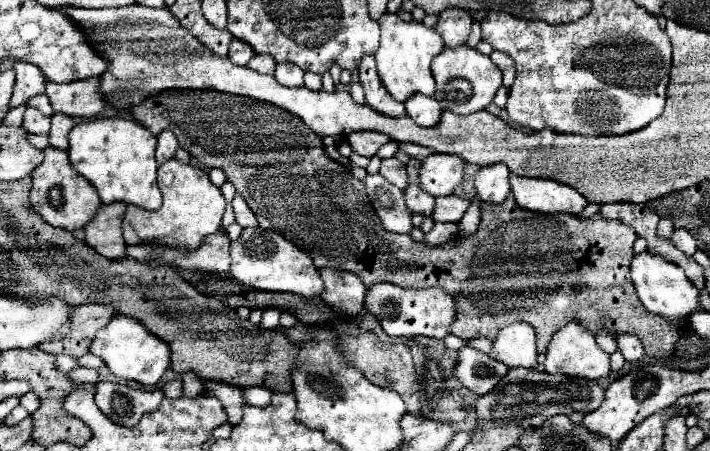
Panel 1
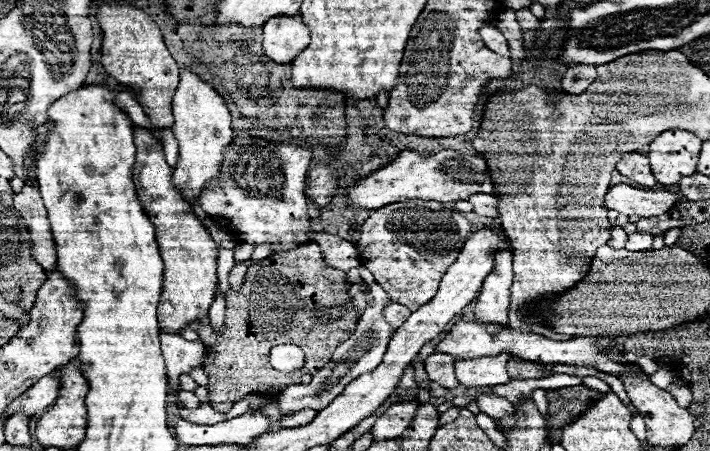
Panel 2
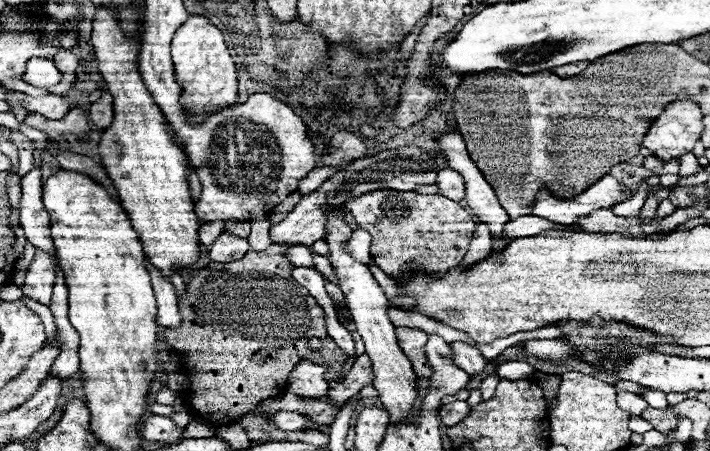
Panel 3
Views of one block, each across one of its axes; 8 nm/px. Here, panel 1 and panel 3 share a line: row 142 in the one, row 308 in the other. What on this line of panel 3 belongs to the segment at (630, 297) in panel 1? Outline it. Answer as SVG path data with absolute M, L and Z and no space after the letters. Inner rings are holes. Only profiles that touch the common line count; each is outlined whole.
M272 244L266 252L248 252L240 262L212 262L198 270L194 276L194 296L190 296L188 304L190 310L180 310L184 322L180 330L188 336L176 336L176 330L172 330L172 336L164 336L164 340L172 350L184 354L184 372L192 378L188 388L190 406L196 418L210 424L224 426L238 420L248 410L254 410L262 400L278 396L278 388L286 386L292 368L304 358L332 370L332 380L338 378L342 364L348 358L348 354L328 336L322 306L318 306L308 290L292 278L292 262L286 258L286 250L280 244ZM310 338L328 340L328 344L322 344L320 350L310 350Z

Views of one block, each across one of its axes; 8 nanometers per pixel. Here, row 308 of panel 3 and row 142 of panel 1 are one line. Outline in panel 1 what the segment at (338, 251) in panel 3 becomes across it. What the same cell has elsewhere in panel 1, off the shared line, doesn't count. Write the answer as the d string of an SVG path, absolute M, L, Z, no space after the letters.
M354 132L348 136L348 144L352 146L352 150L360 156L376 156L378 148L382 144L386 144L390 138L382 132Z

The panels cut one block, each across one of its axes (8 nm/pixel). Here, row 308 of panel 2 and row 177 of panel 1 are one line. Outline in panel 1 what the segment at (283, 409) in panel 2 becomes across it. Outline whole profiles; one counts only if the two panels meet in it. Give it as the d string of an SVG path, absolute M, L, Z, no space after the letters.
M368 174L364 178L364 186L382 226L388 232L410 234L412 212L404 202L404 194L380 174Z

